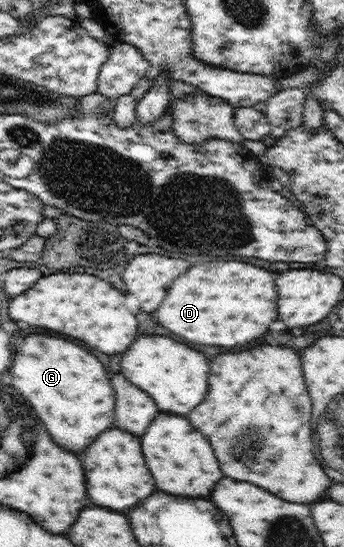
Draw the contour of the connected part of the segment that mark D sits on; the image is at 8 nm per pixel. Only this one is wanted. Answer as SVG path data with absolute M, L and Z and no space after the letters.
M237 260L209 262L209 264L201 262L197 266L191 266L185 274L181 274L181 278L177 278L171 284L165 302L159 306L159 310L155 314L159 318L159 324L163 324L167 330L171 330L173 334L177 334L179 338L183 338L187 342L233 348L237 344L245 344L245 342L259 338L261 334L265 334L269 330L271 322L277 320L275 276L277 274L273 274L273 272L267 272L263 268L257 268L257 266L245 264L245 262L237 262Z

